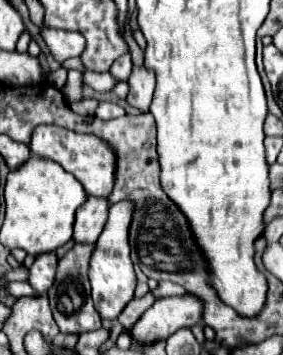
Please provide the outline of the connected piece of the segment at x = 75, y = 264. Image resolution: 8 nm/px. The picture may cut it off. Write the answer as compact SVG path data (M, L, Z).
M75 243L73 249L69 249L63 259L59 259L57 265L57 277L53 287L47 291L47 297L51 301L51 311L55 317L55 323L63 333L85 333L101 327L101 317L97 315L93 301L91 301L91 285L89 285L89 259L95 245L87 243Z

